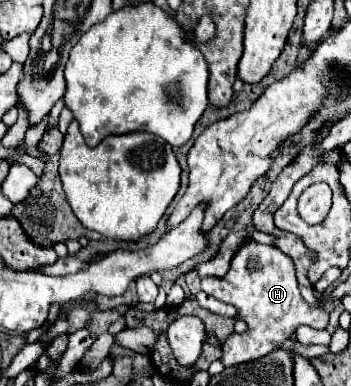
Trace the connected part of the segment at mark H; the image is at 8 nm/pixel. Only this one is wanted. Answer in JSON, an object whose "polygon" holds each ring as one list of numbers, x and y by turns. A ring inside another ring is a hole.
{"polygon":[[246,240,230,262,230,270,222,278,204,276,202,290,226,304,232,304,238,310,238,316,246,322,248,330,238,334,230,334,224,342,212,340,214,346,222,350,222,364,234,366,242,362,252,362,264,358,272,350,280,348,286,340,296,336,298,326,312,326,312,328,326,328,328,326,328,312,322,306,310,306,302,300,296,270,290,256,282,254,282,250,274,246,260,244,256,240]]}

